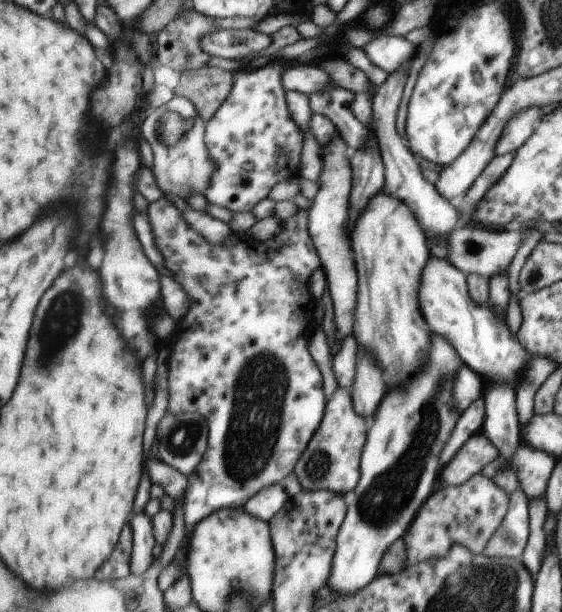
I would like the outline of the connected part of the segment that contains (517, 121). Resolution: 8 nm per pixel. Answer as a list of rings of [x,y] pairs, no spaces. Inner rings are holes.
[[[534,106],[516,112],[516,115],[506,122],[498,142],[494,146],[494,154],[499,156],[506,152],[514,152],[534,132],[536,124],[542,118],[540,113],[540,108],[534,108]]]

